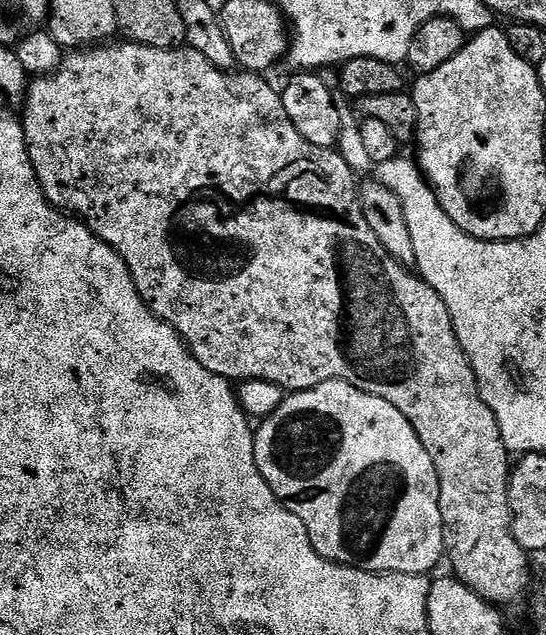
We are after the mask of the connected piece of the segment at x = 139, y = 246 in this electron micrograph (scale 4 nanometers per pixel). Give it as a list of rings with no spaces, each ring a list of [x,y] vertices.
[[[129,39],[123,45],[102,43],[97,47],[82,47],[63,56],[57,69],[49,75],[38,75],[29,82],[23,111],[20,114],[26,150],[34,164],[36,179],[47,201],[59,211],[73,215],[87,225],[105,245],[111,245],[124,259],[136,283],[136,291],[161,321],[167,321],[185,341],[190,354],[216,375],[231,383],[267,381],[279,385],[283,391],[311,389],[329,381],[347,381],[352,387],[373,397],[384,399],[412,423],[424,451],[432,455],[440,483],[440,519],[444,531],[444,553],[450,557],[453,576],[463,581],[476,595],[490,604],[507,607],[526,589],[530,581],[530,561],[525,549],[516,543],[510,529],[510,470],[512,454],[504,447],[500,423],[484,403],[476,377],[460,343],[444,299],[417,272],[403,267],[376,239],[368,219],[364,219],[358,201],[360,181],[354,169],[341,153],[334,149],[316,147],[292,127],[288,111],[284,111],[281,92],[273,89],[265,76],[245,71],[217,69],[189,47],[157,49],[137,45]]]

